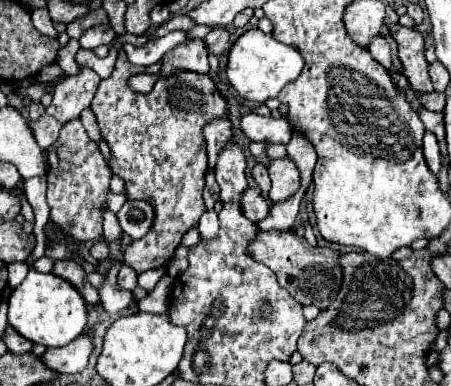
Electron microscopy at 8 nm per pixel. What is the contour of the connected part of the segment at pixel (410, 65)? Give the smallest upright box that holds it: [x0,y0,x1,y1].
[389,24,433,92]

